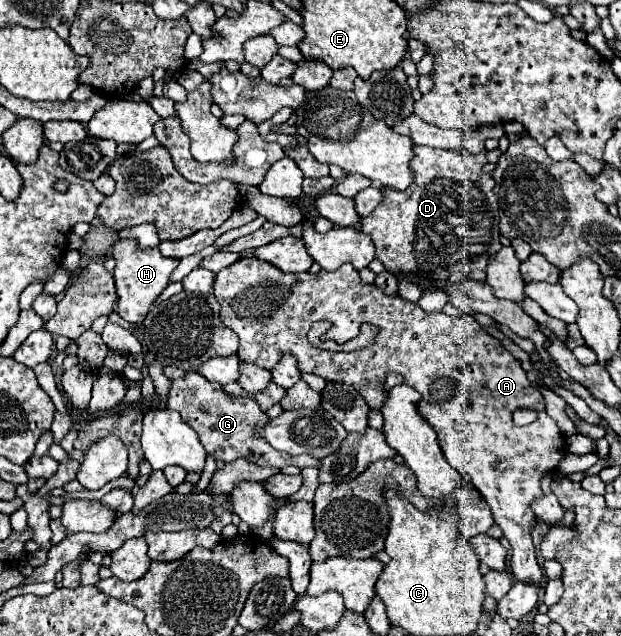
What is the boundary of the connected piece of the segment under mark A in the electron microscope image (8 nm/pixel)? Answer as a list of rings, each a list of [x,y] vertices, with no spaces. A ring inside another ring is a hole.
[[[247,255],[215,275],[213,295],[221,305],[221,321],[239,337],[237,355],[241,361],[271,369],[273,365],[277,365],[281,353],[293,353],[303,373],[315,373],[325,381],[341,381],[353,385],[355,391],[359,391],[373,409],[381,409],[381,405],[387,401],[387,393],[383,391],[385,375],[389,371],[403,375],[405,383],[421,393],[419,413],[437,431],[439,447],[443,449],[447,463],[463,477],[469,477],[493,509],[495,523],[503,529],[503,537],[507,537],[513,547],[511,571],[515,581],[541,587],[543,571],[537,563],[535,547],[529,535],[533,527],[533,511],[529,509],[529,503],[541,497],[541,477],[553,471],[561,461],[565,453],[565,437],[559,431],[557,423],[545,413],[545,399],[541,391],[527,381],[527,375],[521,369],[519,361],[495,337],[487,335],[473,317],[447,317],[445,313],[427,313],[417,303],[411,303],[399,295],[385,295],[377,285],[365,285],[359,279],[357,269],[349,263],[341,265],[335,271],[321,269],[317,275],[283,273],[275,265]],[[321,319],[331,321],[337,331],[349,335],[343,339],[351,339],[353,335],[357,335],[361,323],[377,325],[379,333],[375,337],[375,343],[369,347],[355,349],[351,353],[331,353],[311,347],[311,343],[307,341],[309,327]],[[521,407],[535,409],[539,413],[537,421],[527,427],[515,427],[511,415]]]

